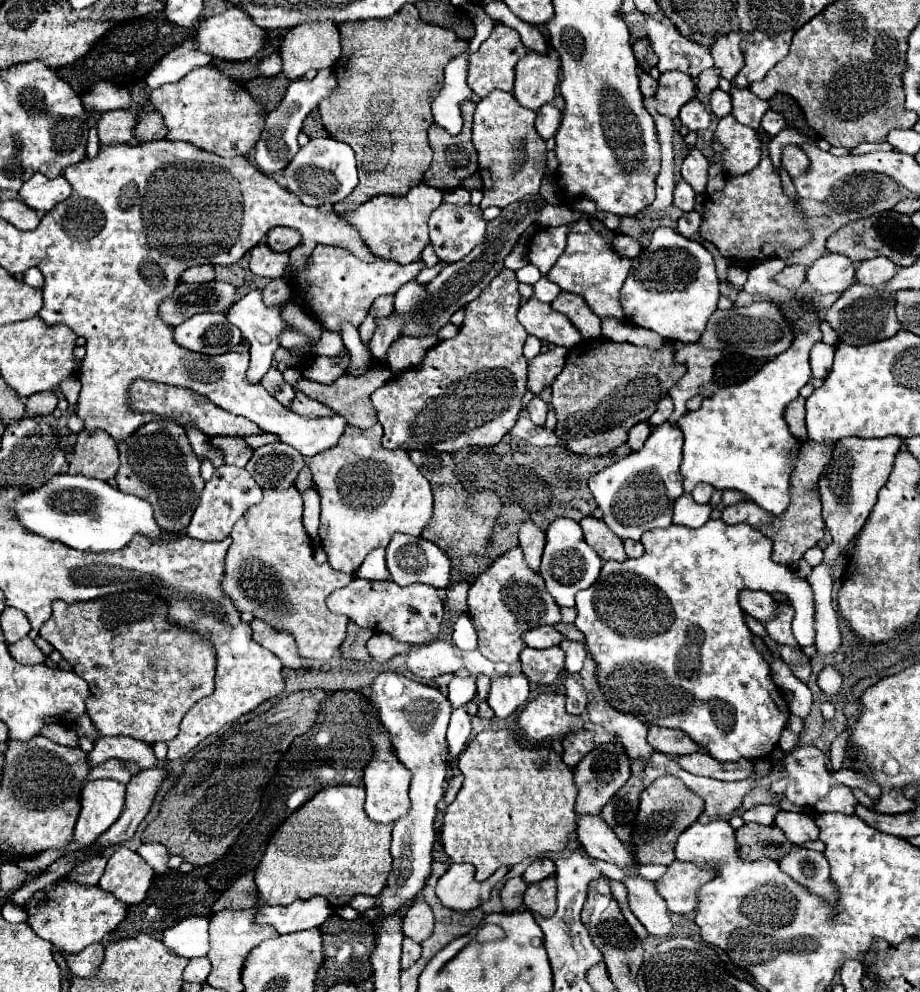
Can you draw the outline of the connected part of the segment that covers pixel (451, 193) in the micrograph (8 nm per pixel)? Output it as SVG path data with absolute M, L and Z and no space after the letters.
M453 188L453 190L447 190L443 194L443 202L449 202L449 204L469 204L469 190L465 188Z

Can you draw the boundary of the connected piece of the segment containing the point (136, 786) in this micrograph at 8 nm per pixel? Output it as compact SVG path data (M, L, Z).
M149 768L149 770L139 770L131 778L131 782L127 784L125 810L119 816L119 820L103 836L99 836L99 840L95 842L99 848L105 850L109 846L121 844L135 834L137 826L147 816L155 800L155 794L163 784L163 780L167 778L167 774L169 772L165 768Z

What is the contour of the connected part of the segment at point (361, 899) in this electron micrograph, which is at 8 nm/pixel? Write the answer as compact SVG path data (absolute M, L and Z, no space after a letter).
M359 894L359 896L355 896L355 898L349 902L349 906L355 908L359 914L363 914L367 908L373 908L373 906L375 906L375 898L373 898L373 896L363 896L363 894Z

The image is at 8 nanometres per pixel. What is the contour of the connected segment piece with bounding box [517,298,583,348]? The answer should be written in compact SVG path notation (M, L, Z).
M529 298L527 304L519 308L517 318L529 334L555 346L573 348L583 340L567 316L555 312L549 304L539 302L537 298Z

